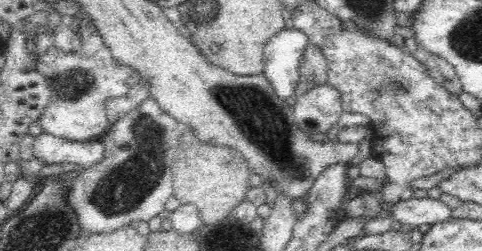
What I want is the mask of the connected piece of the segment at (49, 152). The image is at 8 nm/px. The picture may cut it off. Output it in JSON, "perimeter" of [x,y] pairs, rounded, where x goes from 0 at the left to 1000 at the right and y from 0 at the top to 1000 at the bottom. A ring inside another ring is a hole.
{"perimeter":[[[87,526],[68,558],[66,629],[83,637],[91,657],[141,645],[180,673],[212,637],[216,594],[201,554],[147,562]]]}

